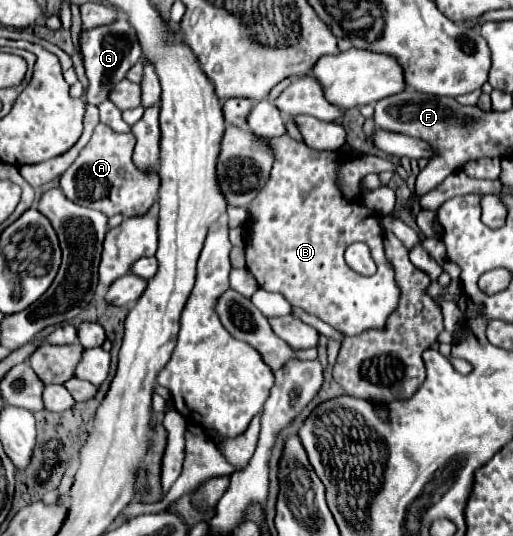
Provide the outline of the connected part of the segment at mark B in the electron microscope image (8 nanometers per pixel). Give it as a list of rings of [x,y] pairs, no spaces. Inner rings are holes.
[[[282,135],[270,141],[274,143],[276,161],[270,173],[270,181],[250,205],[252,221],[248,225],[246,269],[256,277],[262,289],[282,293],[290,305],[302,307],[344,335],[358,335],[364,329],[382,327],[388,315],[398,307],[400,293],[398,283],[394,281],[394,267],[390,261],[386,261],[386,253],[382,249],[382,227],[378,213],[372,213],[360,201],[346,201],[342,197],[340,189],[336,187],[336,169],[342,163],[340,153],[310,149],[304,143],[290,139],[290,135]],[[358,241],[370,247],[378,265],[378,271],[372,277],[358,275],[344,261],[346,247]]]

